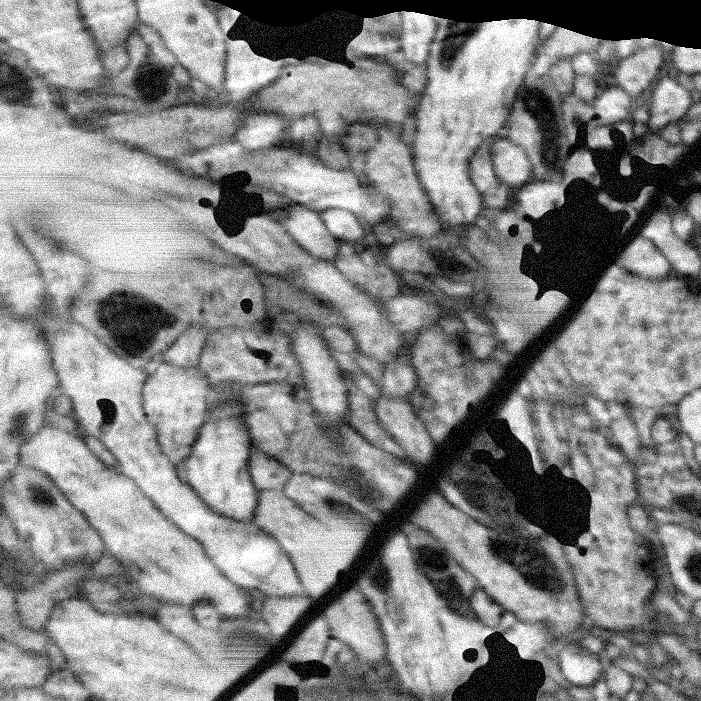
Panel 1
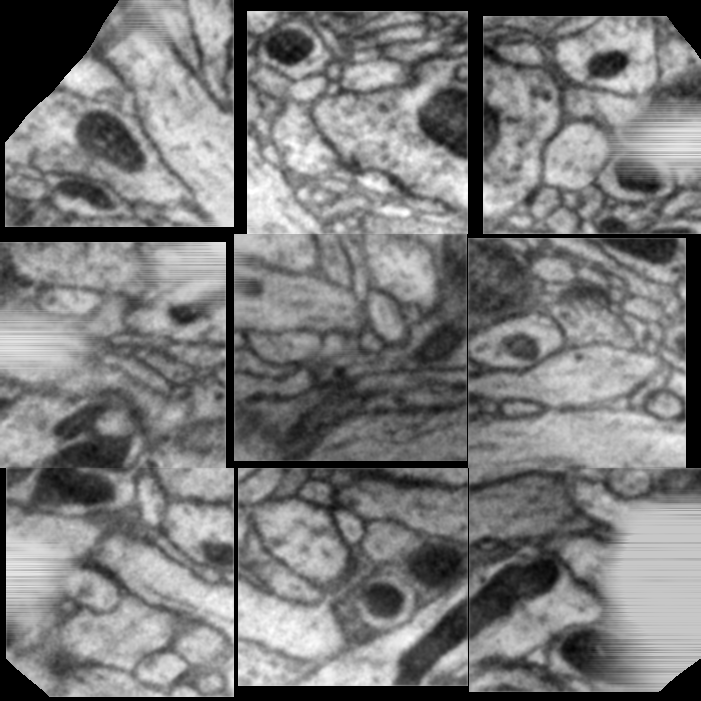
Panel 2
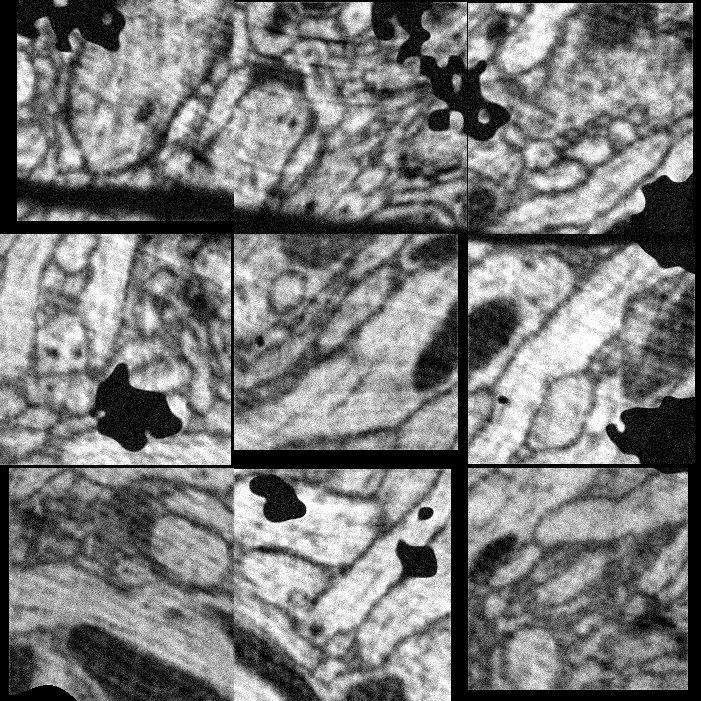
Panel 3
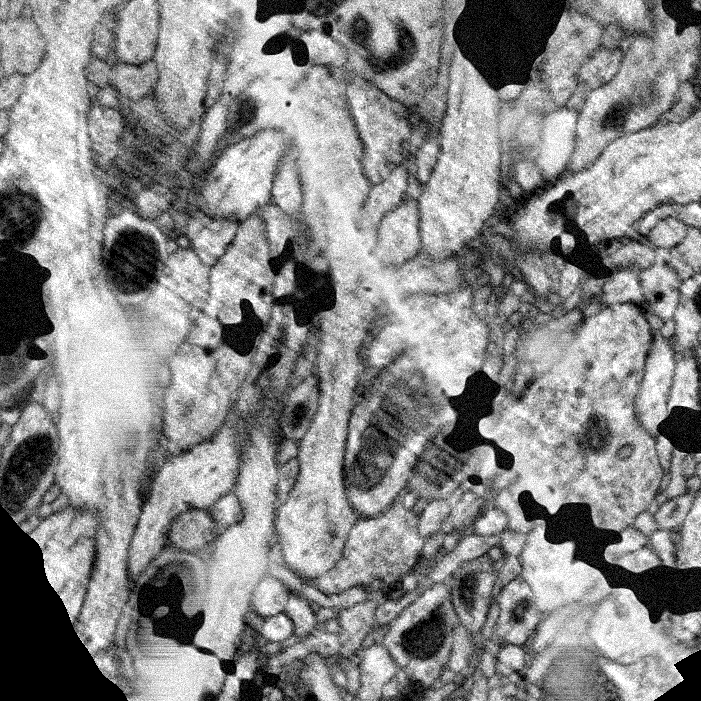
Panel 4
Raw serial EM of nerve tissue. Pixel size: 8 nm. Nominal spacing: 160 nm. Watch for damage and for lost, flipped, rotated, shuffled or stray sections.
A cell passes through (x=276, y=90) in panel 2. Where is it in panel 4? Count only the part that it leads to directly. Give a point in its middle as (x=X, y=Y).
(x=688, y=259)

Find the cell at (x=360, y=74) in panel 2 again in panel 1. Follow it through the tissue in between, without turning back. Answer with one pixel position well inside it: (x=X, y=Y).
(x=638, y=255)

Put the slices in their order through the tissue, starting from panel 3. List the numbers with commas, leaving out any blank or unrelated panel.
3, 1, 4, 2

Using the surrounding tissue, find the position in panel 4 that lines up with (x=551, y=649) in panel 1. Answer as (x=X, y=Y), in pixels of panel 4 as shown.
(x=275, y=553)

